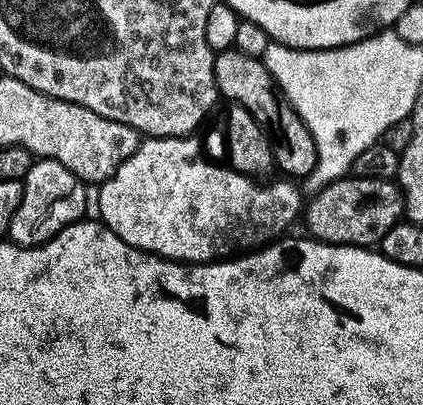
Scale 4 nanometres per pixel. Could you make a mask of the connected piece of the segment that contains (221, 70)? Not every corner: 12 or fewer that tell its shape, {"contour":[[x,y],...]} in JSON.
{"contour":[[215,53],[216,90],[272,142],[288,178],[318,162],[314,138],[263,59]]}

